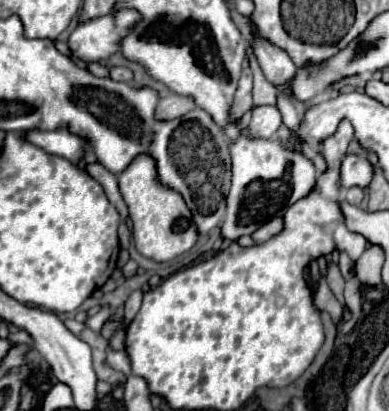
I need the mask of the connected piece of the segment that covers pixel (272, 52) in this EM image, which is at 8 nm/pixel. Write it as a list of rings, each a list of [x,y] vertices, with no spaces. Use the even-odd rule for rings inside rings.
[[[249,18],[249,26],[251,26],[251,32],[253,32],[253,40],[249,44],[251,44],[253,56],[257,58],[259,68],[263,70],[265,78],[269,82],[273,82],[275,86],[281,86],[281,82],[289,82],[289,78],[293,78],[297,66],[291,62],[287,52],[281,50],[279,46],[275,46],[273,42],[269,42],[267,38],[259,36],[251,18]]]

